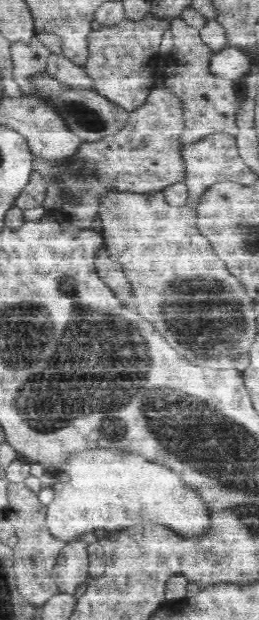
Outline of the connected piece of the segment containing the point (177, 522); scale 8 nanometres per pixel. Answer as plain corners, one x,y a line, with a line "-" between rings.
115,448
77,449
70,452
64,461
63,474
69,476
68,480
71,480
73,488
56,492
53,502
47,506
46,518
51,536
61,545
73,545
81,542
83,536
96,534
101,530
113,532
117,531
117,528
133,528
141,524
166,528
183,541
203,541
212,536
213,522
211,522
209,504
189,482
185,482
171,468
151,462
137,452
115,450

